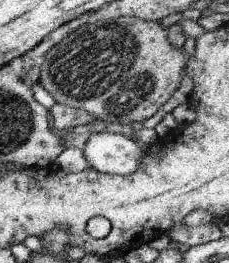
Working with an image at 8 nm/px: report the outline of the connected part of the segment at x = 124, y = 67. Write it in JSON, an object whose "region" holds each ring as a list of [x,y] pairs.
{"region":[[[117,17],[116,19],[91,20],[87,24],[80,25],[73,32],[69,33],[65,38],[53,45],[45,53],[45,58],[38,66],[38,84],[48,92],[54,101],[68,108],[80,109],[88,112],[90,116],[106,122],[108,125],[112,122],[117,126],[120,124],[127,125],[133,122],[147,120],[153,116],[157,110],[174,94],[174,91],[179,87],[180,79],[184,75],[185,65],[188,56],[184,54],[183,48],[176,48],[168,42],[166,30],[160,28],[160,24],[156,21],[146,21],[135,17]]]}

